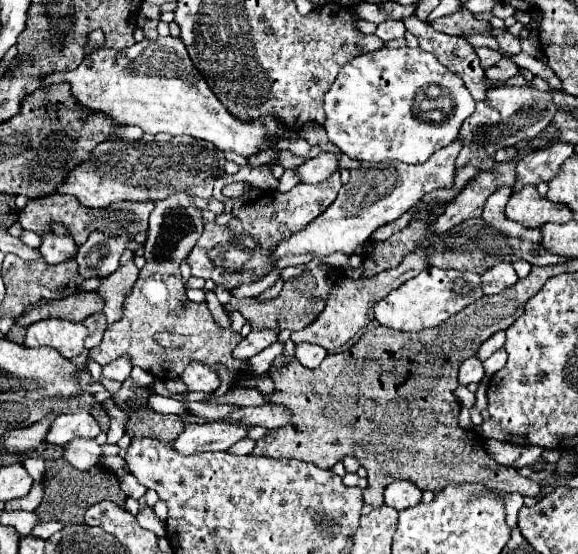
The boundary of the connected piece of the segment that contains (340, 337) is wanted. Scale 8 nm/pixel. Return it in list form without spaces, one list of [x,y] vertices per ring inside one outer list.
[[[419,249],[419,251],[413,251],[411,255],[407,255],[399,267],[383,271],[377,277],[371,277],[371,279],[349,279],[349,277],[343,277],[343,279],[339,279],[335,283],[335,287],[331,289],[329,299],[325,301],[325,309],[319,313],[319,317],[311,325],[303,327],[301,331],[293,331],[291,333],[291,341],[293,343],[301,343],[301,341],[317,343],[321,347],[329,347],[329,351],[335,351],[335,349],[343,347],[357,331],[365,329],[375,319],[373,305],[377,301],[387,297],[393,289],[403,285],[407,279],[419,275],[425,267],[427,267],[425,251]]]

